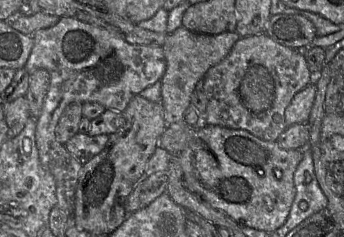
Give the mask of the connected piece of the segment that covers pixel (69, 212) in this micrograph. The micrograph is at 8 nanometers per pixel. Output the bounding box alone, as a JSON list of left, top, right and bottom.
[25,17,166,219]

